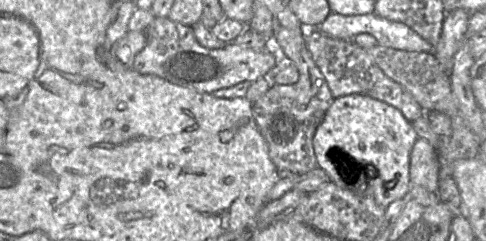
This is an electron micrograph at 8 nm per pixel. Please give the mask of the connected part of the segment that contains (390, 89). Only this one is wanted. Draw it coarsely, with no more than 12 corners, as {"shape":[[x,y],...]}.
{"shape":[[308,29],[334,99],[367,95],[411,124],[426,112],[367,49]]}

